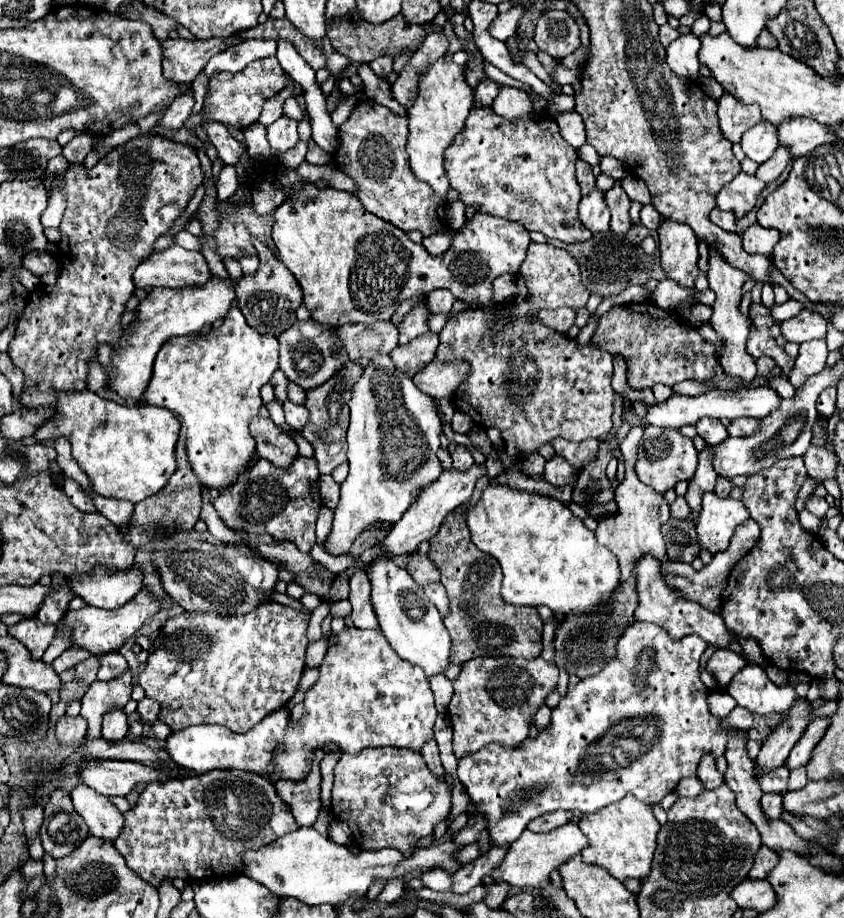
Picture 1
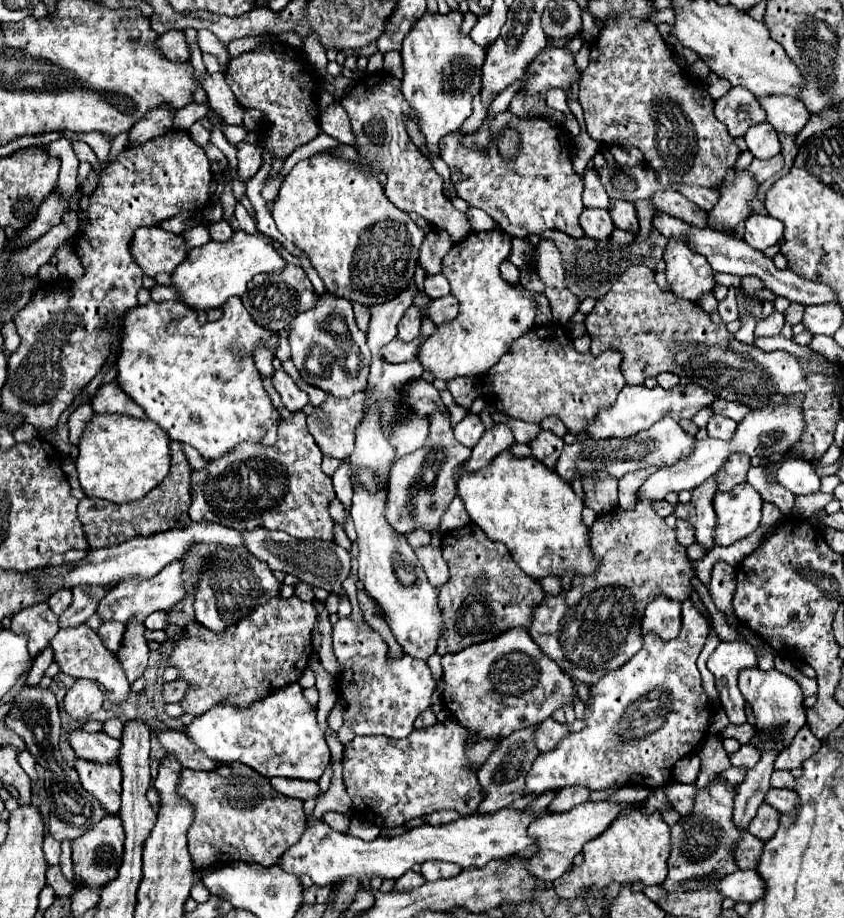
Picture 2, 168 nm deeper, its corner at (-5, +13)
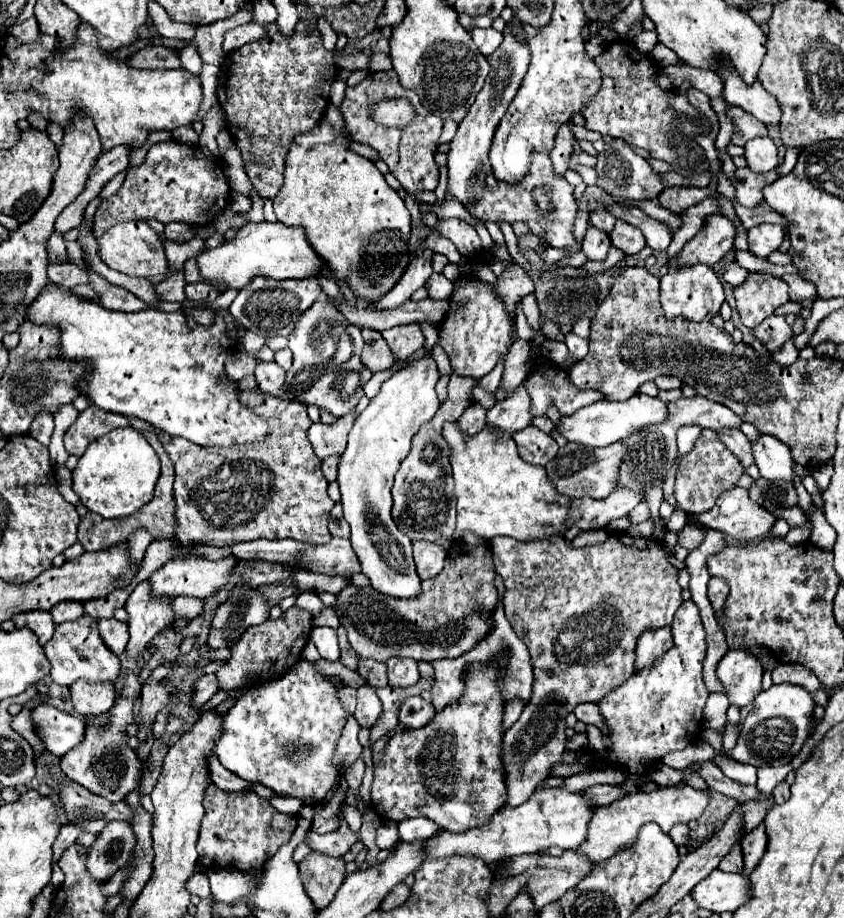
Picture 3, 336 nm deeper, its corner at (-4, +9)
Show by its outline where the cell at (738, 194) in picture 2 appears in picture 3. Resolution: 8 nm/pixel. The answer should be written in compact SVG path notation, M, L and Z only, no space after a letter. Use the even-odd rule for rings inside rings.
M724 215L706 217L704 227L694 239L690 239L680 255L670 261L670 265L714 265L734 247L734 221Z

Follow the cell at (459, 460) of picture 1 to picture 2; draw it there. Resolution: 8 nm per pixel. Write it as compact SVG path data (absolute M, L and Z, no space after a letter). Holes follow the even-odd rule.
M467 413L457 425L455 425L455 439L467 447L475 447L479 437L483 435L485 425L481 423L479 415Z

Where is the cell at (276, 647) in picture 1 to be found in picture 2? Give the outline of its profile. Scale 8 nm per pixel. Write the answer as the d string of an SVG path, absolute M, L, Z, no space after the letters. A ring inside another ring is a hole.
M293 595L289 599L275 597L271 603L257 607L247 619L223 631L223 635L215 635L199 627L199 623L191 623L179 635L169 657L169 663L181 671L181 679L191 683L181 701L185 713L201 715L215 705L247 707L271 691L297 681L313 655L315 621L315 607Z

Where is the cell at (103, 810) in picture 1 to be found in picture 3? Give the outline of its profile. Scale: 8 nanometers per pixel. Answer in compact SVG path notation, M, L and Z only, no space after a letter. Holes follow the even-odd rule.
M130 673L124 679L122 695L116 699L114 707L110 709L108 725L98 727L94 717L86 717L86 737L84 737L84 741L60 759L60 769L64 771L64 775L68 779L80 783L82 787L92 791L94 795L100 795L100 797L104 797L112 803L122 801L136 787L136 783L142 777L142 767L146 767L144 763L138 761L136 751L126 745L126 731L124 731L124 727L128 723L132 723L132 709L134 709L134 701L136 701L138 693L140 693L138 677L134 673Z

